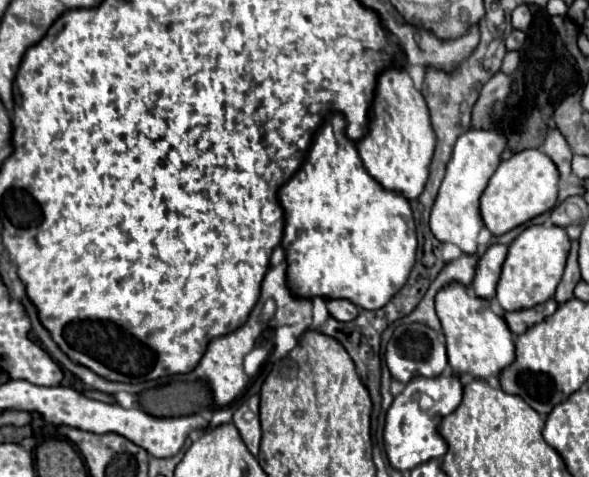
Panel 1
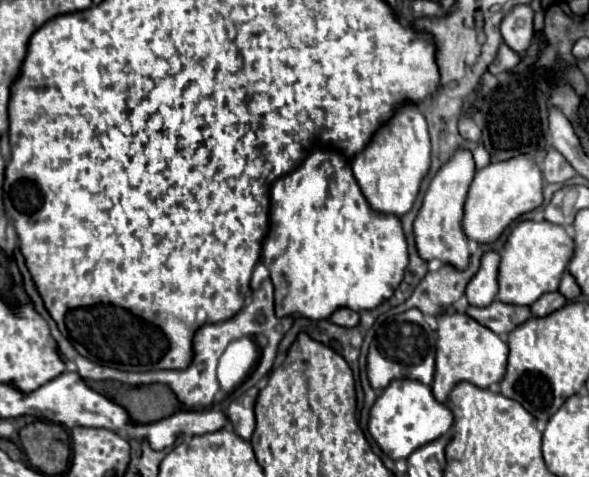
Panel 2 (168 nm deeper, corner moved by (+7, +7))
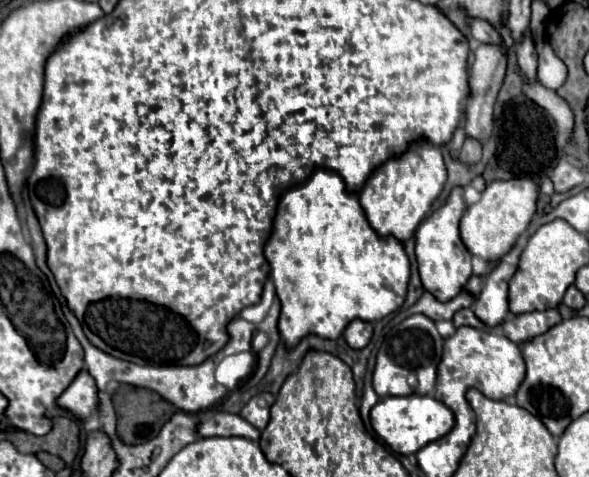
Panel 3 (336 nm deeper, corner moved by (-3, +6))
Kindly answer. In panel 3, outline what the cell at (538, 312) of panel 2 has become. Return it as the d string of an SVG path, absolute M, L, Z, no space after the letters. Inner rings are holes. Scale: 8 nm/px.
M546 309L546 311L532 311L532 313L508 317L502 329L504 329L504 335L514 343L524 343L536 335L542 335L544 331L548 331L552 325L560 321L562 317L558 309Z

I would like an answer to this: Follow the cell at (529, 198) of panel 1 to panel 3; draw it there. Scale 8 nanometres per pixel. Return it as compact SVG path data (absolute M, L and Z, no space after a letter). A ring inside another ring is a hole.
M516 177L508 181L496 179L488 183L486 189L482 191L480 201L470 205L460 221L460 237L468 247L468 251L486 261L504 257L512 249L516 239L526 231L528 223L532 221L536 213L538 193L540 193L538 183L528 177Z

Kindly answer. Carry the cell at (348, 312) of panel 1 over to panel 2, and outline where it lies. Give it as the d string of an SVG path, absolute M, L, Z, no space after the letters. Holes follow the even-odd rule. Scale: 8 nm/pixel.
M340 308L340 310L336 310L336 312L330 316L330 322L338 324L338 326L354 328L354 326L358 326L358 322L360 322L360 314L354 312L354 310L348 310L348 308Z

